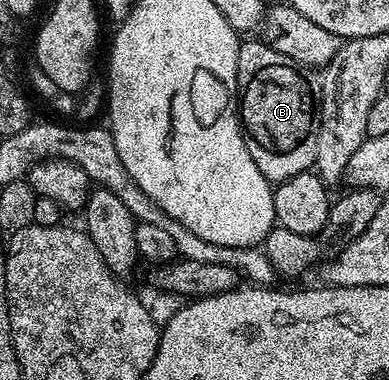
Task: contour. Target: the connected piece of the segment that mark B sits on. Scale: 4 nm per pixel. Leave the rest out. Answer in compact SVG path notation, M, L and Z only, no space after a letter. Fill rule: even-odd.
M248 39L238 51L236 91L244 142L250 151L250 159L258 163L258 171L262 171L264 178L269 183L279 183L299 173L309 172L316 164L320 130L320 77L311 68L296 65L294 59L274 51L263 40Z

